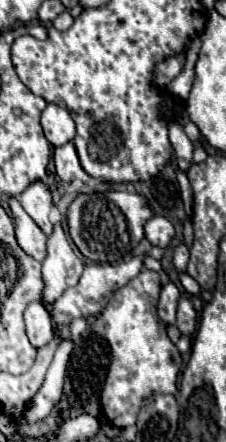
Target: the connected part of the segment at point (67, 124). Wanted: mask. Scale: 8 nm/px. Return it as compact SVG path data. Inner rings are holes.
M48 105L42 111L42 121L40 123L42 123L42 129L44 129L46 139L54 147L60 147L60 145L72 141L74 135L76 135L72 113L68 109L64 109L64 107Z

